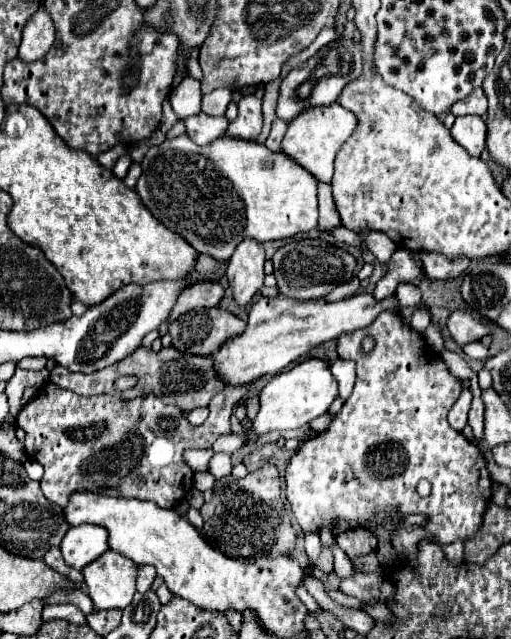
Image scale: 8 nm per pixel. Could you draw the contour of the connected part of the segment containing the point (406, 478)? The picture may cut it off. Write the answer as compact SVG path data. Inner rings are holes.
M381 314L373 326L343 334L337 340L337 354L343 360L357 362L357 382L343 408L333 416L329 428L297 448L287 462L285 472L285 496L291 512L301 526L303 534L313 530L329 530L333 538L339 536L335 524L347 522L347 530L375 532L379 526L387 526L395 520L403 520L411 514L427 516L423 524L425 532L441 546L453 542L469 542L483 528L483 516L491 502L491 474L481 450L469 442L461 432L449 428L447 412L461 394L459 378L451 376L441 362L439 354L425 342L423 336L407 328L399 314ZM365 336L375 338L375 348L369 356L359 352L359 344ZM419 480L429 480L433 490L427 500L419 498L415 486Z

